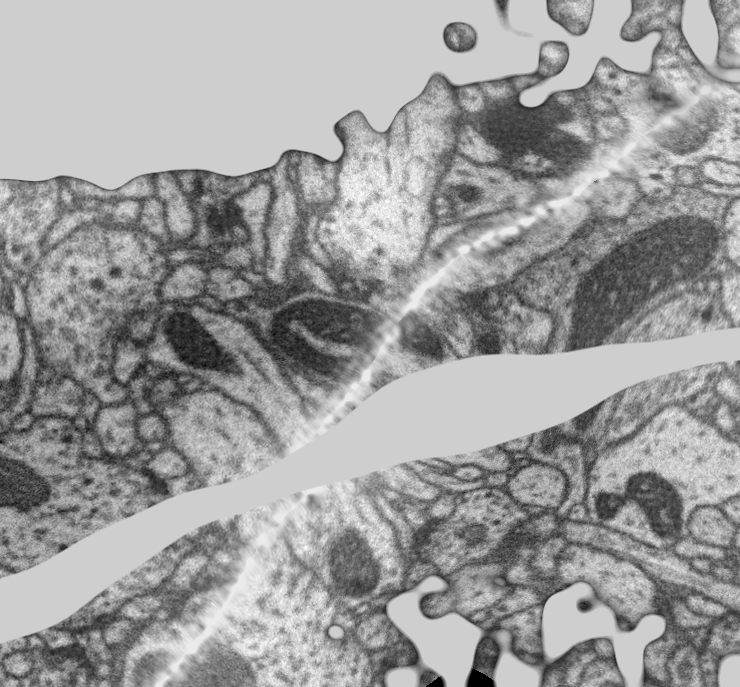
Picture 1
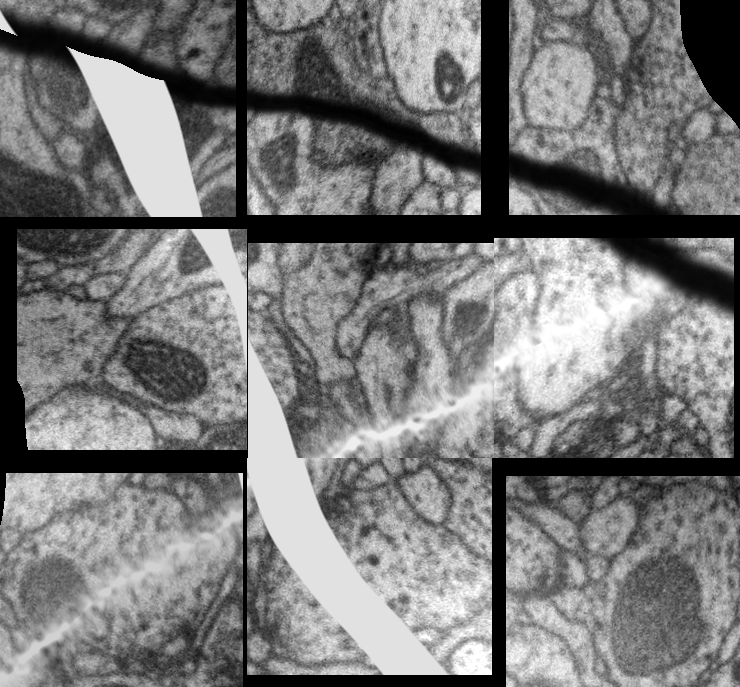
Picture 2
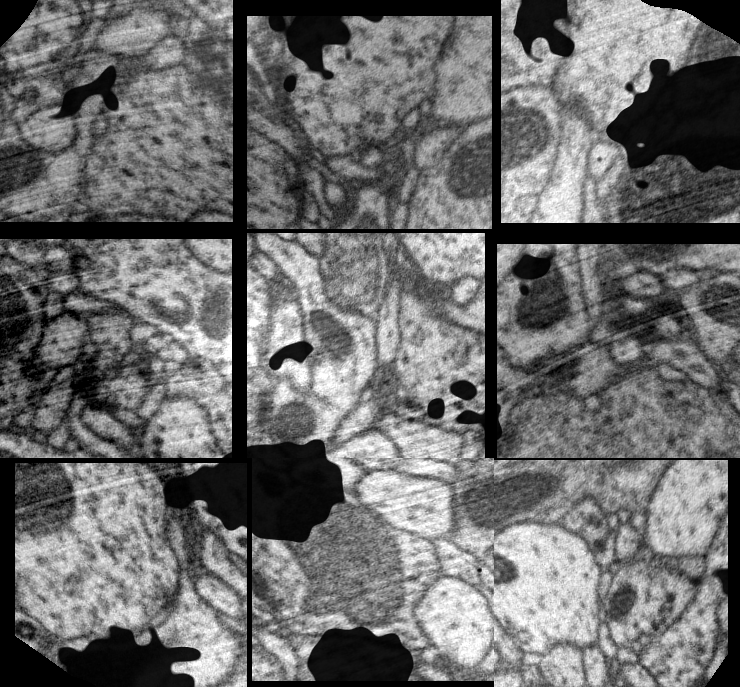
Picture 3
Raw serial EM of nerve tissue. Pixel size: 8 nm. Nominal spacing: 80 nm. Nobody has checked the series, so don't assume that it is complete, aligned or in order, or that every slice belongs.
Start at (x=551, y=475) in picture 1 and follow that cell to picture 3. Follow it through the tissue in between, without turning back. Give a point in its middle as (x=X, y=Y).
(x=414, y=502)

